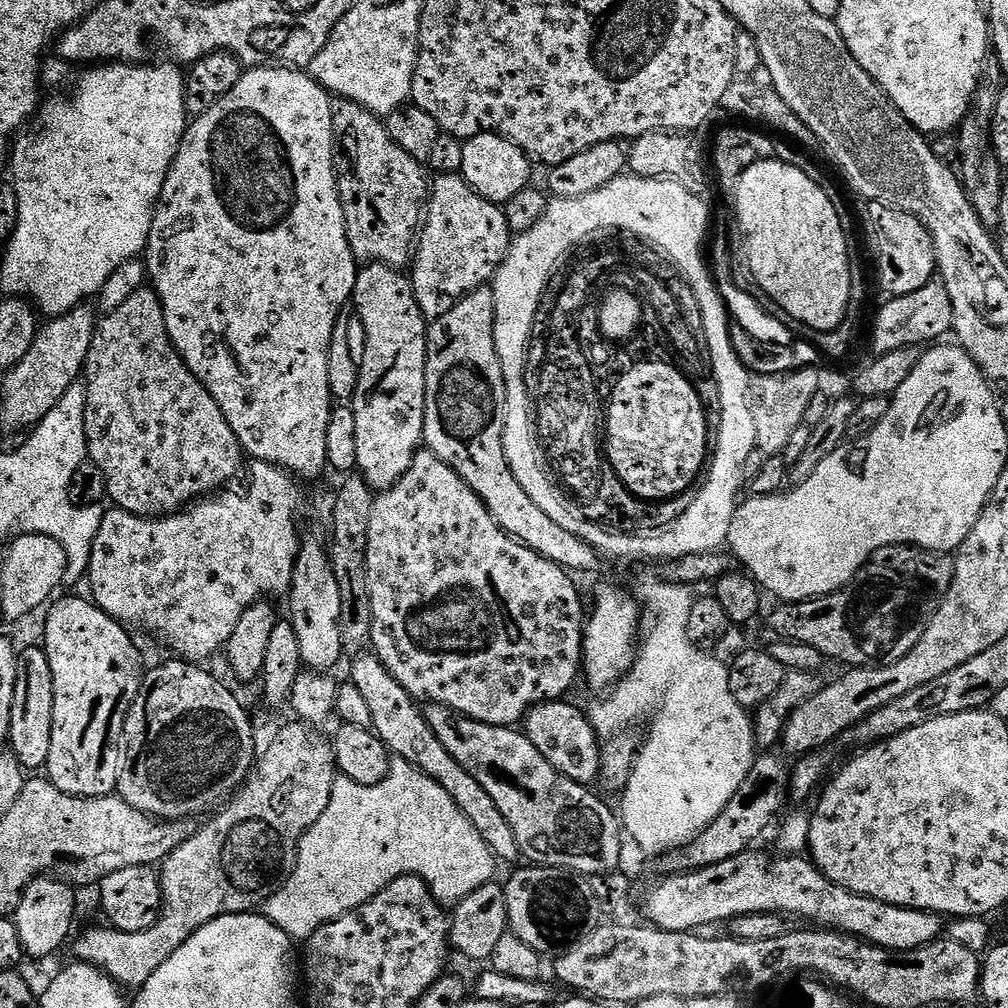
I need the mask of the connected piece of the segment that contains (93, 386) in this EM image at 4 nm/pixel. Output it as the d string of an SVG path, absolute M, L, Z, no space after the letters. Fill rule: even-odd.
M143 286L132 294L130 298L127 298L126 302L122 303L122 306L118 306L113 312L107 313L99 321L96 337L92 339L92 349L88 355L86 383L88 386L88 409L84 415L84 429L88 435L88 460L104 471L104 479L108 481L107 495L110 500L112 496L113 501L111 503L115 507L125 508L126 511L137 514L143 513L148 509L155 510L160 514L179 512L197 498L207 497L209 494L223 489L227 485L224 483L231 476L239 474L240 463L246 459L245 453L242 451L241 437L227 424L218 402L204 388L204 384L191 372L188 366L184 364L183 356L176 351L176 345L172 337L168 335L168 327L164 321L164 301L159 299L151 287Z

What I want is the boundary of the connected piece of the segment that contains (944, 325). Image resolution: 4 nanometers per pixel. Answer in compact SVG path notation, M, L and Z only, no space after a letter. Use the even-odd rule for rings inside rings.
M933 278L922 290L914 290L914 294L905 296L894 296L887 301L889 304L876 316L876 325L872 328L872 348L876 356L887 352L893 352L899 348L915 348L917 346L928 346L933 342L940 342L945 339L947 332L951 333L954 328L955 310L952 305L950 294L944 281L940 278Z

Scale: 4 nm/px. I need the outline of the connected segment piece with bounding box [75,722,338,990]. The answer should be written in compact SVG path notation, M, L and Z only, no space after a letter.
M295 723L278 729L268 749L259 753L254 771L235 799L227 805L229 808L168 855L166 899L156 924L141 932L122 932L111 926L88 928L80 937L75 937L77 961L104 969L125 989L139 990L154 970L158 970L158 966L162 966L162 962L166 962L166 958L170 958L170 954L174 954L174 950L178 950L178 946L182 946L182 942L189 940L202 926L219 916L259 909L259 904L261 907L291 878L300 853L300 839L310 826L314 826L314 822L318 822L318 818L322 818L338 783L338 768L328 768L328 747L333 741L309 723Z

